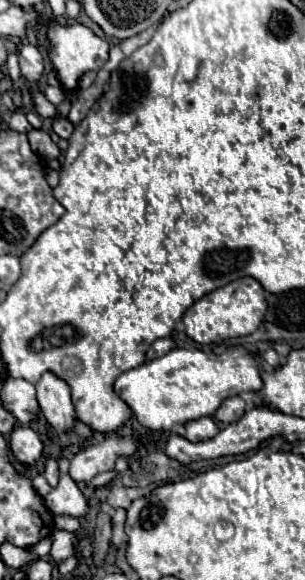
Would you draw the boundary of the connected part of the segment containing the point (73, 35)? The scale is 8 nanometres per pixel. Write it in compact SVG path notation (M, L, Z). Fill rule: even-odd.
M52 17L46 23L42 23L42 31L44 31L44 49L48 51L48 57L54 69L58 71L58 79L64 91L76 91L78 81L86 71L90 69L98 71L108 61L108 49L110 49L108 41L96 37L86 25L80 23L62 25L58 19Z

